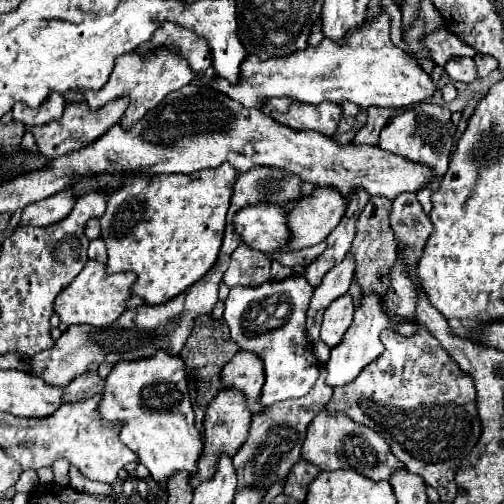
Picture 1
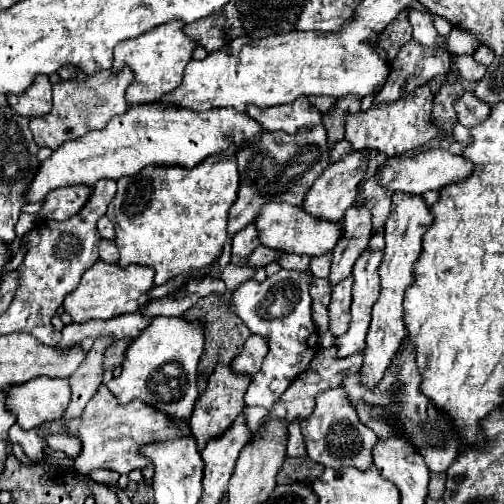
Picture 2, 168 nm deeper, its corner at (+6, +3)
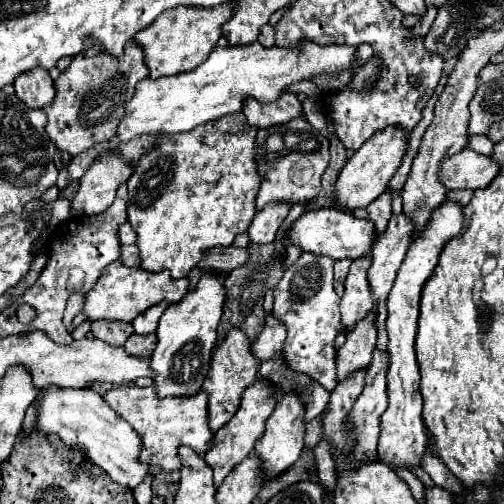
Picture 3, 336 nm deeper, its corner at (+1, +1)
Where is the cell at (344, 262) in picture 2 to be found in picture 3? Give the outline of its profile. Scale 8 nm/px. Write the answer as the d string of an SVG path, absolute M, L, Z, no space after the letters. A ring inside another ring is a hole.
M383 192L375 202L371 202L367 208L359 208L353 212L357 218L367 218L371 222L375 222L377 234L381 234L387 228L387 222L391 218L391 194Z

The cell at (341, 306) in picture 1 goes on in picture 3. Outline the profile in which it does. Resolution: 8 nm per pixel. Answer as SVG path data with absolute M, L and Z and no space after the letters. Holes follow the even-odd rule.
M363 256L353 260L349 276L345 280L345 294L341 298L341 318L347 330L355 326L355 322L363 320L367 312L373 308L375 298L371 296L367 270L371 266L371 256Z

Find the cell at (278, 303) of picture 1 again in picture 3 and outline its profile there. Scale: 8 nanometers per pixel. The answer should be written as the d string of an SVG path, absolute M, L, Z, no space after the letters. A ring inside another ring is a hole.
M303 252L297 262L285 270L285 276L275 286L273 304L273 314L287 326L289 332L283 346L283 360L289 368L311 376L329 392L337 386L335 338L345 330L339 314L341 298L333 288L333 264L333 258Z

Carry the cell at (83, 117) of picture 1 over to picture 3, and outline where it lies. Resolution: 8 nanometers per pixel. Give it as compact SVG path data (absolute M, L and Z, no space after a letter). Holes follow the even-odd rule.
M133 40L125 46L125 54L121 58L111 58L105 52L99 56L87 56L79 52L67 70L55 80L55 98L51 106L47 104L43 112L47 114L47 134L55 142L55 146L69 156L77 156L85 152L97 142L115 140L115 126L119 126L119 118L123 118L123 106L131 100L135 86L147 74L145 58L141 46Z

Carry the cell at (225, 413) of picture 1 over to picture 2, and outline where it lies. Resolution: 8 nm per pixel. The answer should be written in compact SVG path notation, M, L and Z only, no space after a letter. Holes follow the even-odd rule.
M230 366L226 368L218 368L218 372L214 372L208 380L208 388L206 392L202 392L196 400L196 406L194 406L194 414L190 418L190 430L192 430L192 436L198 440L198 448L202 450L212 438L218 438L222 436L232 424L234 420L242 414L242 408L246 406L244 404L244 394L246 394L246 388L250 384L250 378L248 376L234 376L230 372Z

